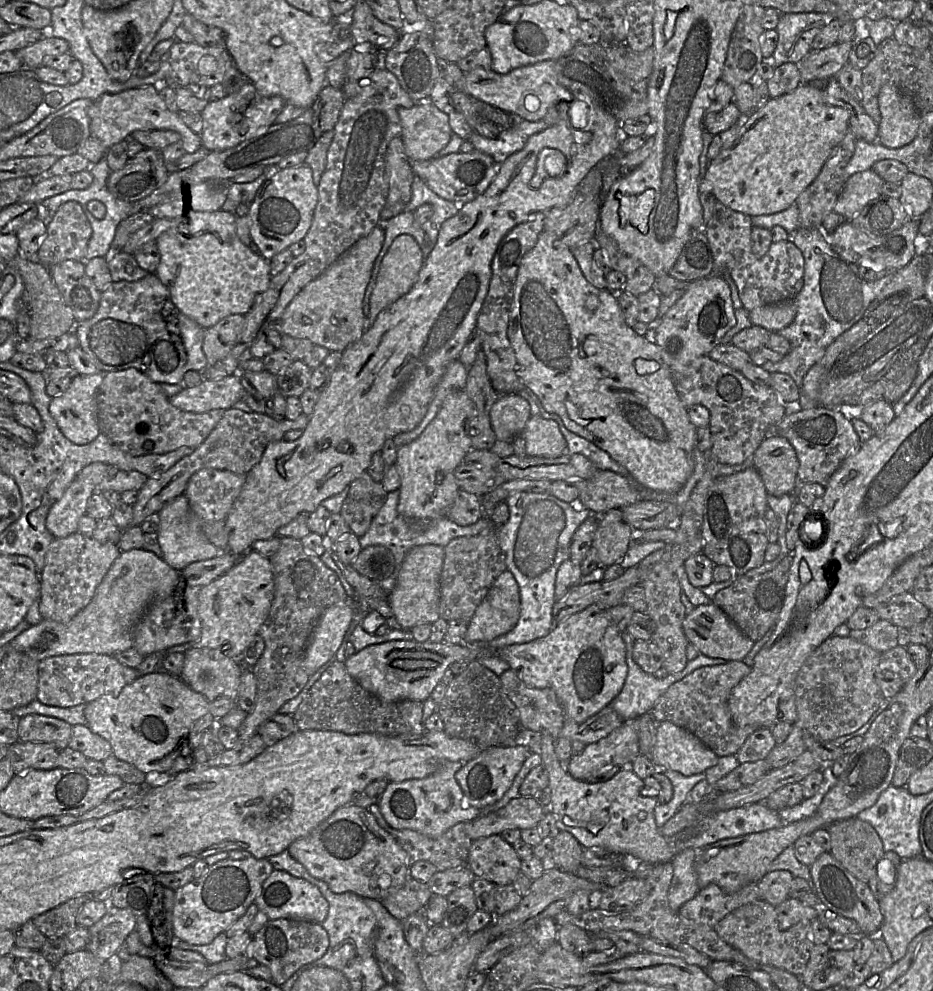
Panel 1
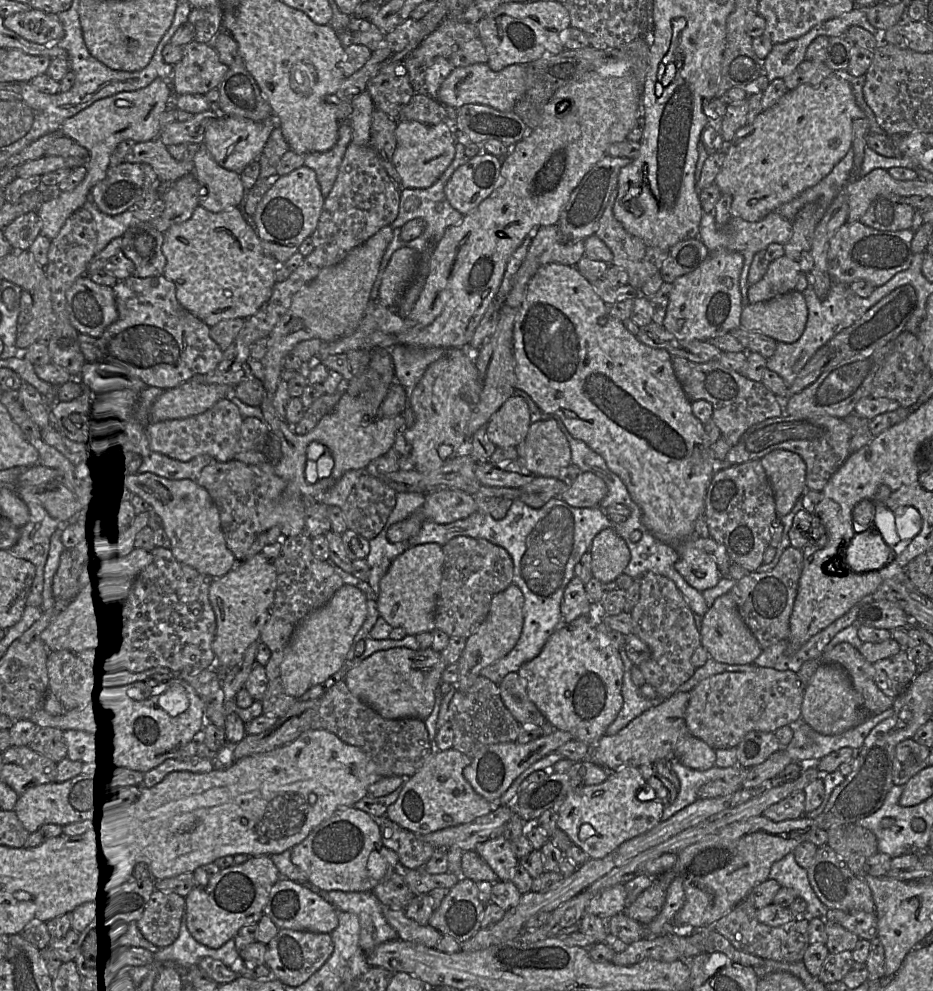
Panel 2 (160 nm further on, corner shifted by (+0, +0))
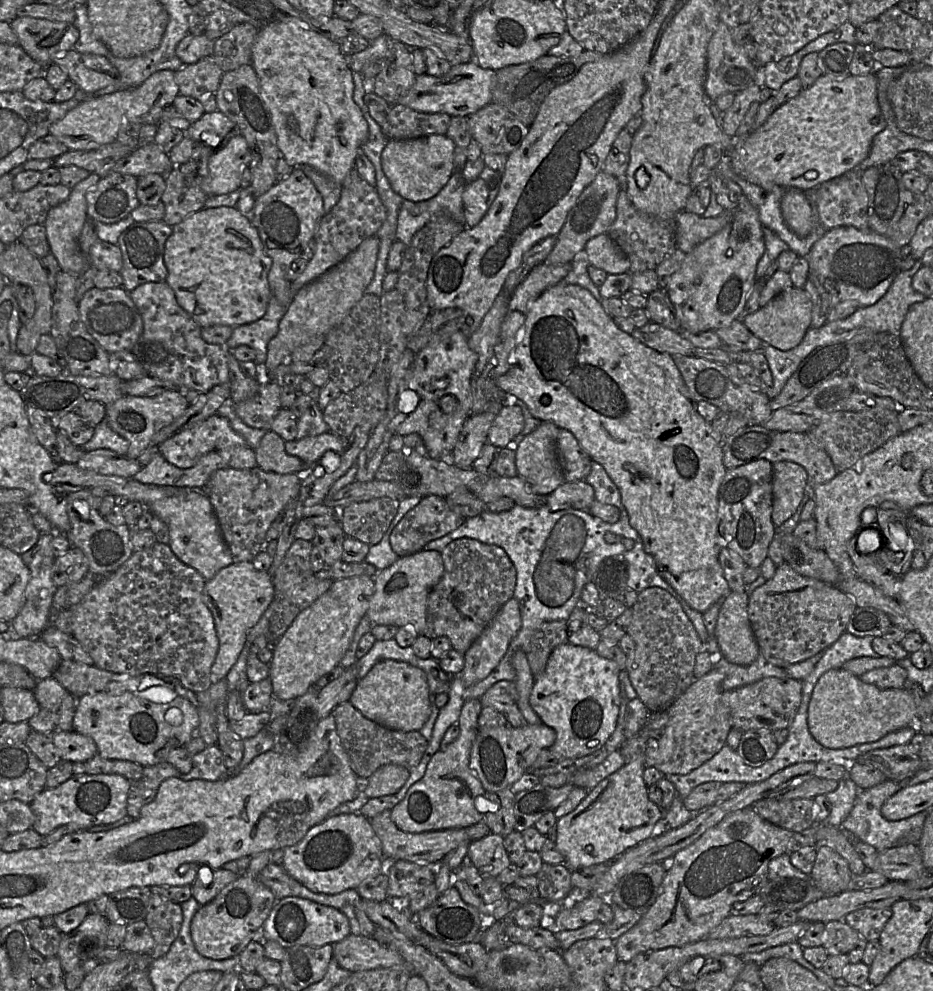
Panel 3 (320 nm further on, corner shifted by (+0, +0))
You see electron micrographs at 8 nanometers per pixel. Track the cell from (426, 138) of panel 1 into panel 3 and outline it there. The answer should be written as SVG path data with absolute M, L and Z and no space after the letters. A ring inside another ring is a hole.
M446 135L389 140L381 165L392 189L404 200L424 201L437 195L454 173L454 149L454 142Z

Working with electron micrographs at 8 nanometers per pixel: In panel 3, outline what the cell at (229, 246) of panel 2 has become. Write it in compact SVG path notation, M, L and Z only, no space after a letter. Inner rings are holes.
M221 206L217 208L203 208L188 216L181 223L173 226L172 234L165 243L164 262L168 270L166 282L173 289L177 302L202 328L216 325L227 325L233 328L255 322L262 318L268 308L272 295L268 282L268 274L272 267L272 259L263 249L258 230L253 225L250 215L245 215L236 207Z

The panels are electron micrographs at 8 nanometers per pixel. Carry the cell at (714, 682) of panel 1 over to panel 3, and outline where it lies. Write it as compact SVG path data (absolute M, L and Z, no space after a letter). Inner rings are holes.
M769 677L734 690L724 691L722 701L730 709L732 729L743 733L761 728L772 732L788 729L794 721L802 700L802 685L802 681L791 677Z

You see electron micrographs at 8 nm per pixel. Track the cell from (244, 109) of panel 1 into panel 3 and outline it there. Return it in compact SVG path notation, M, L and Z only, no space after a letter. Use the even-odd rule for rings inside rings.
M241 134L233 136L226 145L212 152L208 175L201 181L202 190L208 196L218 196L240 189L242 171L250 167L251 161L246 139Z

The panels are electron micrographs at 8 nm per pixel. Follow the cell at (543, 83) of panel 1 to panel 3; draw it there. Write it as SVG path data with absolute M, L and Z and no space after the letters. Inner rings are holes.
M474 60L454 65L441 77L428 74L416 75L414 84L399 99L398 104L424 113L445 113L451 117L476 113L492 102L492 84L496 71L481 68Z

